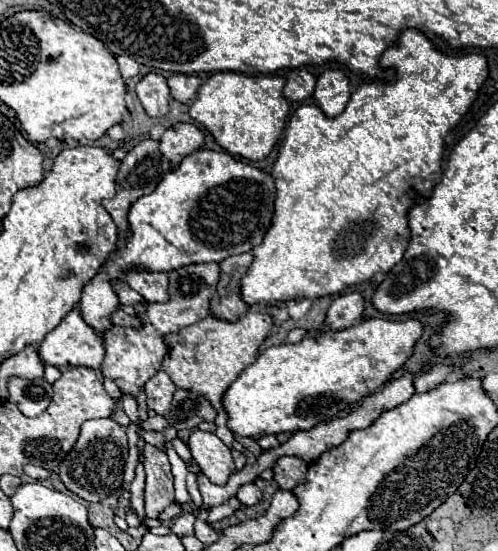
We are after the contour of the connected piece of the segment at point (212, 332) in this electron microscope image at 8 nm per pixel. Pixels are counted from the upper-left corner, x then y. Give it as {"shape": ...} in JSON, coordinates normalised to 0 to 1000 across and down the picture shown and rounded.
{"shape":[[[516,555],[512,563],[480,574],[476,581],[452,581],[436,574],[416,574],[412,581],[384,588],[367,595],[359,606],[339,606],[339,642],[331,646],[327,672],[339,679],[339,686],[351,693],[355,704],[380,704],[396,715],[424,726],[428,740],[436,740],[436,791],[468,813],[468,784],[456,780],[456,755],[444,744],[444,715],[460,704],[460,697],[492,672],[500,661],[512,657],[520,628],[532,621],[536,606],[548,595],[548,577],[528,563],[528,555]]]}

